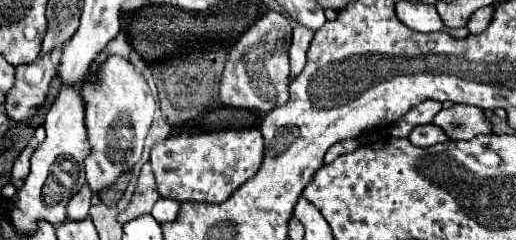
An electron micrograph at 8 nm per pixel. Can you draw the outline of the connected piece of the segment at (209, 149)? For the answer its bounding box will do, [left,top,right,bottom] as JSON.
[151,127,263,203]

